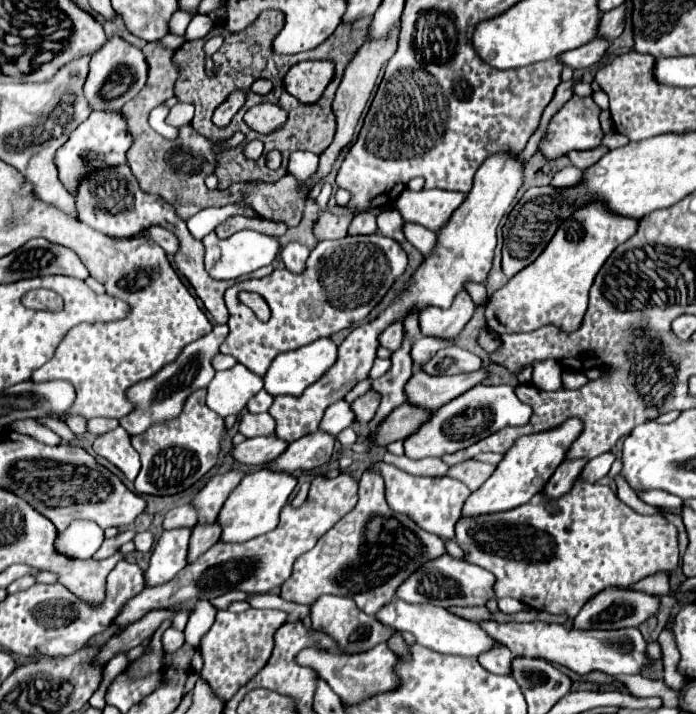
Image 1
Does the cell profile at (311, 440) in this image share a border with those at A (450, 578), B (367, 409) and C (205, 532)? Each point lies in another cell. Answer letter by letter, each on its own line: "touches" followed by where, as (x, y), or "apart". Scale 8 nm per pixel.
A: apart
B: apart
C: apart

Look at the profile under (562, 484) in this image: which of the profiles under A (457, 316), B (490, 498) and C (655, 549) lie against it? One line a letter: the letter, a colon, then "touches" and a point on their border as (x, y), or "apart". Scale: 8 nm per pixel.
A: apart
B: touches (552, 475)
C: touches (559, 496)

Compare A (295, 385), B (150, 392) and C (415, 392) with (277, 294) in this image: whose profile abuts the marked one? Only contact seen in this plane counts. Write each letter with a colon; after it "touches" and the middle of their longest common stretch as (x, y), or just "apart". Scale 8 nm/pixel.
A: touches (293, 349)
B: touches (226, 336)
C: apart

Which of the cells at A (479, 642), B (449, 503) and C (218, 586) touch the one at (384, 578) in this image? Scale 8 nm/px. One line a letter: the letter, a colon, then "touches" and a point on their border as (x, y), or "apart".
A: touches (384, 605)
B: touches (401, 512)
C: touches (320, 537)

